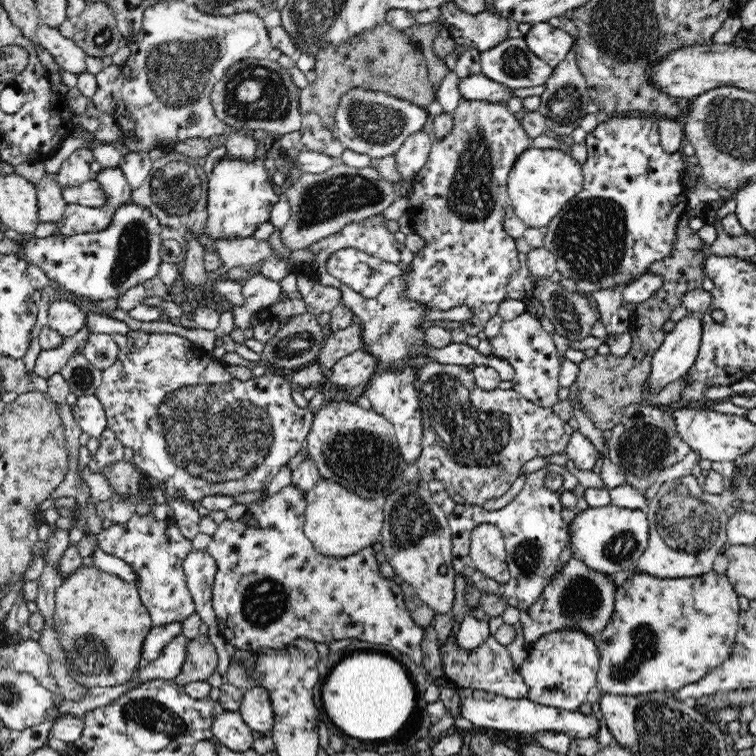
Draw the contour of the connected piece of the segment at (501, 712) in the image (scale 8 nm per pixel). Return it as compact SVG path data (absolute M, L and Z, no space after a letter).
M459 688L460 714L469 720L474 728L497 728L498 730L511 730L517 733L526 733L528 736L542 730L558 731L571 738L588 738L596 736L600 726L600 715L597 711L589 715L562 710L558 707L549 707L532 702L530 699L507 699L503 696L473 688Z

